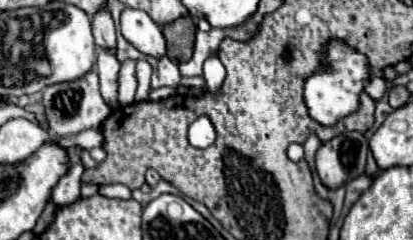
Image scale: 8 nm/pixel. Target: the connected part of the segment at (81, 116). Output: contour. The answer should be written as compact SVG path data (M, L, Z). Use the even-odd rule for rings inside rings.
M89 72L89 76L83 76L81 80L75 80L73 84L53 84L43 90L43 108L45 108L45 118L47 126L53 134L65 138L79 134L81 130L87 128L99 128L105 118L109 118L111 110L103 102L101 92L99 92L99 78L97 72Z

